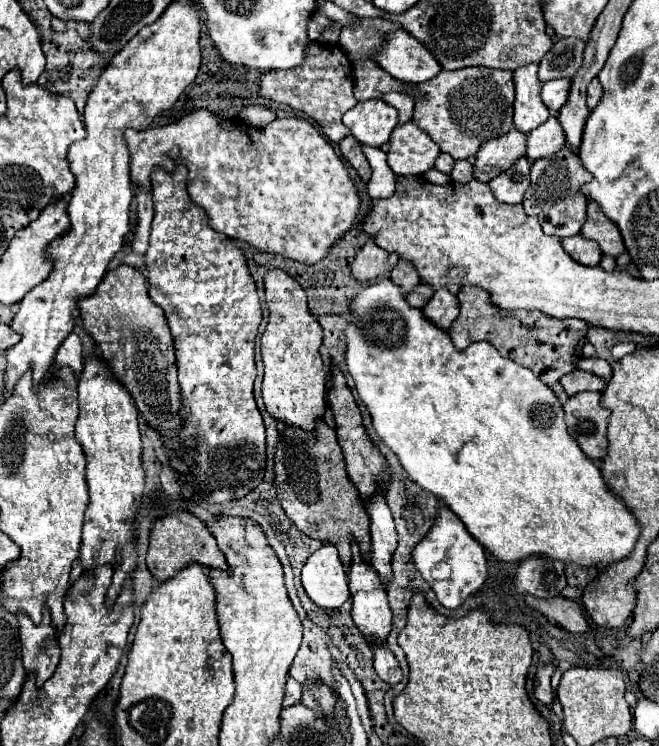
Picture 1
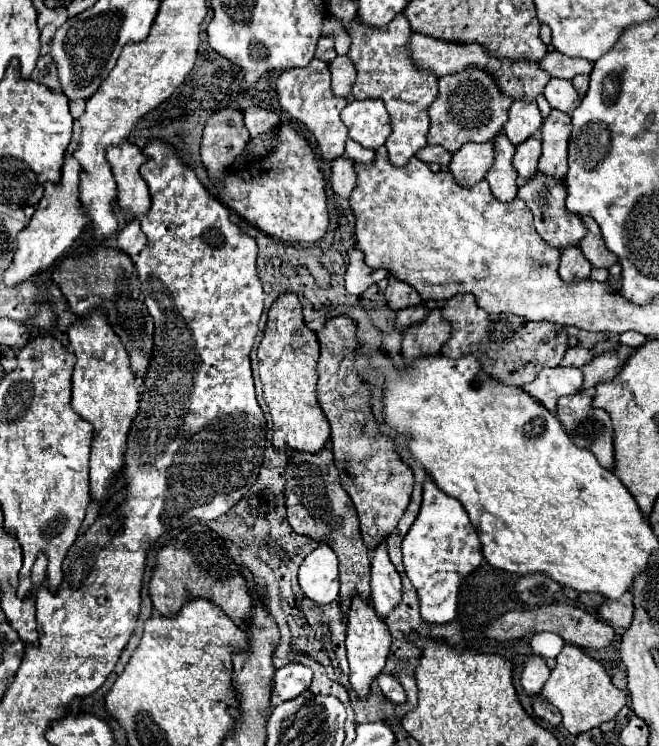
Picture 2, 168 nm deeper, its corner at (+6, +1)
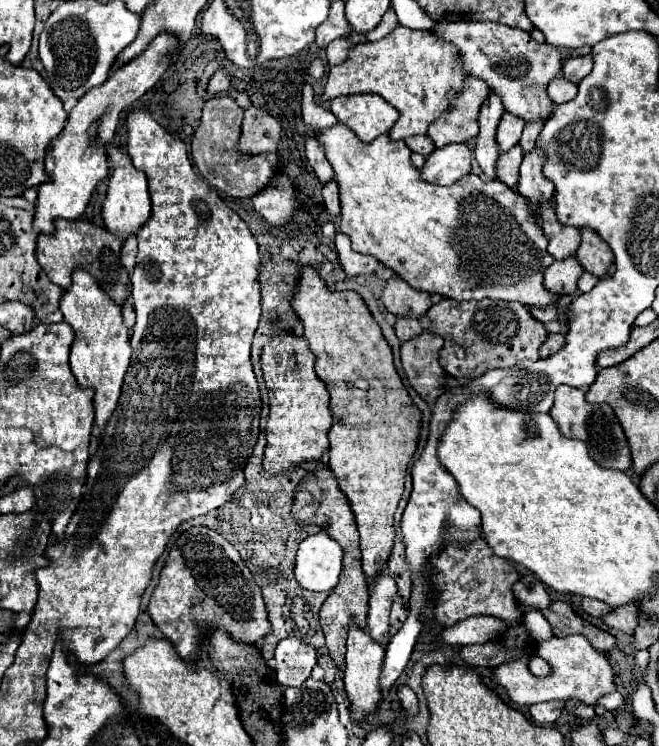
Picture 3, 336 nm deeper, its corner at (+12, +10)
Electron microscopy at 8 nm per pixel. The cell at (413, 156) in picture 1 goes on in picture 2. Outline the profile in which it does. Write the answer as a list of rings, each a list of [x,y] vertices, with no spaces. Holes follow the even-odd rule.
[[[398,13],[388,25],[384,27],[372,27],[362,23],[358,17],[354,17],[346,33],[352,39],[348,57],[352,59],[358,77],[354,83],[352,95],[356,99],[382,99],[386,105],[386,111],[390,113],[390,125],[392,133],[386,141],[388,149],[388,161],[394,167],[404,167],[420,149],[426,147],[426,135],[430,129],[430,119],[428,119],[428,107],[436,99],[438,91],[438,77],[430,73],[422,73],[414,67],[408,51],[406,51],[406,41],[410,39],[410,25],[408,19]]]

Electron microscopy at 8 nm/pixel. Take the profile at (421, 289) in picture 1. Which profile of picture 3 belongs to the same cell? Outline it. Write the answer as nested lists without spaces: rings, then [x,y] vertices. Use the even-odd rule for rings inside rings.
[[[398,318],[394,328],[396,328],[396,336],[400,342],[408,342],[416,338],[418,334],[422,334],[422,324],[418,318]]]

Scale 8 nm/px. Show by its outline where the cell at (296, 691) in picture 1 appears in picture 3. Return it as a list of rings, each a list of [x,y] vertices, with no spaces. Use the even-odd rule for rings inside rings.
[[[298,638],[280,640],[274,650],[274,658],[278,664],[276,680],[284,686],[302,686],[302,682],[316,666],[316,656],[316,648]]]

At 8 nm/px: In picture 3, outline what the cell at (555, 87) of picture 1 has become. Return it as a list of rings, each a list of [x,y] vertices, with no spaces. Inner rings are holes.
[[[558,76],[550,82],[548,86],[548,96],[556,102],[556,104],[564,104],[572,98],[576,98],[576,92],[578,92],[578,86],[574,82],[568,82],[564,76]]]

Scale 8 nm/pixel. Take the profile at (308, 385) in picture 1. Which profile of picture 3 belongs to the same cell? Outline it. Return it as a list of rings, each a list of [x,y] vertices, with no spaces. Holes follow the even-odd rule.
[[[282,334],[270,340],[270,344],[262,350],[262,372],[268,388],[270,398],[270,414],[266,422],[266,448],[262,466],[268,474],[284,474],[298,468],[302,462],[320,460],[322,454],[328,450],[328,432],[332,428],[332,416],[330,416],[330,396],[324,386],[324,382],[314,372],[314,354],[308,352],[308,344],[304,344],[304,338],[296,338],[294,334]]]

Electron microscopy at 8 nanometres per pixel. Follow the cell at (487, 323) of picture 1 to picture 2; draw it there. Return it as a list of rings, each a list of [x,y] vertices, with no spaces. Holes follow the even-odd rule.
[[[454,295],[442,307],[442,317],[450,321],[450,339],[442,345],[442,355],[458,359],[466,353],[478,355],[484,371],[508,385],[532,383],[546,367],[558,367],[568,351],[568,331],[558,323],[532,323],[522,317],[510,315],[504,321],[492,321],[490,315],[476,305],[474,295]],[[494,327],[508,327],[508,331],[494,331]]]

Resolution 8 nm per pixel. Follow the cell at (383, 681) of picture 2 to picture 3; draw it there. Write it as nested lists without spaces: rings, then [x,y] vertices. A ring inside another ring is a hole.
[[[400,686],[398,688],[398,698],[400,698],[404,710],[410,716],[418,716],[418,698],[416,698],[416,694],[408,686]]]

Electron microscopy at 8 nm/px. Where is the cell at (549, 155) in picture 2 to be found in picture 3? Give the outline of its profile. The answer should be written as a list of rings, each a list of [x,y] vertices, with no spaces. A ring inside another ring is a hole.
[[[532,150],[528,156],[524,156],[520,166],[520,180],[518,180],[518,192],[528,200],[530,204],[530,216],[538,220],[538,210],[542,202],[552,202],[554,186],[548,182],[542,174],[544,158],[540,158],[538,150]]]

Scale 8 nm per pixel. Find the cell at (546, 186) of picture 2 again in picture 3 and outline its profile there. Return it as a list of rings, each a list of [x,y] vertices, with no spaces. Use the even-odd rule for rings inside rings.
[[[552,204],[540,210],[540,224],[542,224],[544,236],[548,238],[548,252],[554,256],[554,260],[564,260],[576,254],[580,246],[580,230],[572,226],[560,226]]]

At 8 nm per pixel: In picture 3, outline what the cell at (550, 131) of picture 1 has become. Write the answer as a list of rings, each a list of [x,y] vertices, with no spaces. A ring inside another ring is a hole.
[[[514,146],[512,150],[500,154],[498,162],[496,162],[496,180],[504,182],[508,188],[516,188],[518,182],[518,168],[522,162],[522,150],[520,146]]]

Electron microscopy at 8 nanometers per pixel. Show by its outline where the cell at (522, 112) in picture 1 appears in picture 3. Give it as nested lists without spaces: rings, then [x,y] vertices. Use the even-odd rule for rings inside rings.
[[[508,112],[502,116],[498,124],[498,132],[496,132],[496,142],[500,152],[508,152],[512,146],[520,142],[522,128],[524,128],[524,122],[520,122],[520,118],[512,118],[512,114]]]

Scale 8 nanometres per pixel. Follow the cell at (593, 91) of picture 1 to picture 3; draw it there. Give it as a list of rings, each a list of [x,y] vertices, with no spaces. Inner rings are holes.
[[[572,56],[572,58],[564,58],[562,60],[562,74],[566,80],[578,84],[584,76],[590,74],[592,70],[592,56]]]

